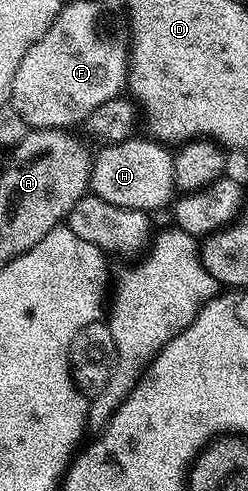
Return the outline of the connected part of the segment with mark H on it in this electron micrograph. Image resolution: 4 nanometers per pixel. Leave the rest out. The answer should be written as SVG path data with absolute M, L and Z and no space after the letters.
M131 138L121 140L115 144L103 143L102 149L93 153L94 165L90 175L89 191L93 195L104 198L104 202L112 202L112 206L124 206L128 210L140 210L147 214L154 214L157 208L162 208L175 199L176 189L174 187L174 152L165 143L157 139L138 140Z

